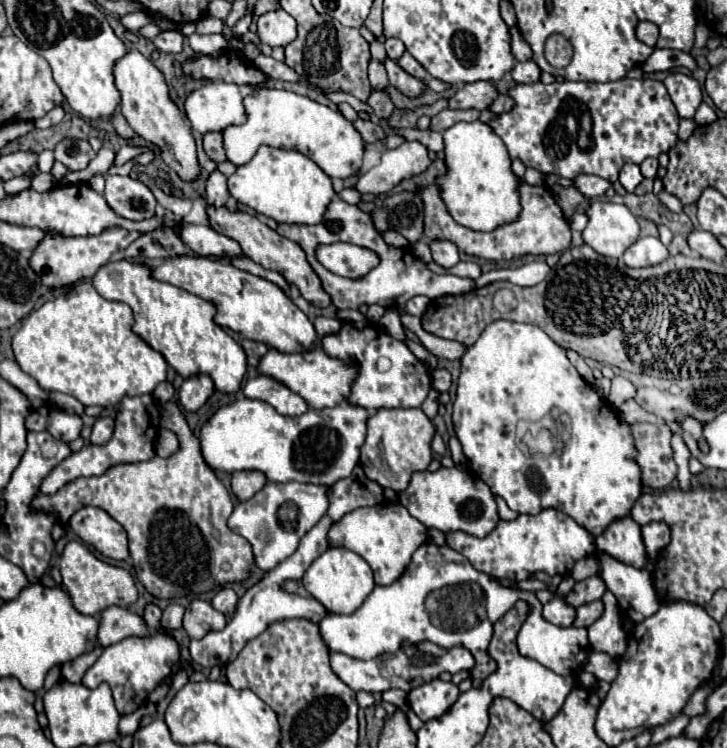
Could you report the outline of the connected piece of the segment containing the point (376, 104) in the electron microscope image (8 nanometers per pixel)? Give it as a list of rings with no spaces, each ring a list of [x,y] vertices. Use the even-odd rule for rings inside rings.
[[[373,91],[373,93],[369,95],[367,103],[373,107],[373,111],[375,111],[377,117],[389,117],[389,115],[393,113],[393,103],[391,103],[391,99],[387,97],[385,91]]]

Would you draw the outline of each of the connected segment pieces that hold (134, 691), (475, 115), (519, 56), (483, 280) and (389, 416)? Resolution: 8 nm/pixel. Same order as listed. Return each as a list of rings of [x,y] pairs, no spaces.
[[[151,633],[151,637],[127,637],[103,649],[101,657],[93,663],[93,667],[87,669],[83,685],[95,689],[99,683],[107,683],[111,687],[117,711],[125,715],[143,705],[147,695],[165,681],[165,677],[171,673],[177,661],[179,661],[179,645],[173,637],[165,633]]]
[[[443,109],[439,115],[435,115],[431,119],[431,129],[433,131],[445,131],[451,125],[459,123],[459,121],[477,121],[479,119],[479,111],[477,109],[467,109],[467,111],[453,111],[453,109]]]
[[[511,27],[511,49],[513,49],[513,55],[515,55],[517,61],[531,59],[531,47],[523,41],[517,27]]]
[[[531,261],[517,269],[493,269],[489,273],[483,273],[475,283],[477,287],[483,287],[493,281],[511,281],[513,285],[519,285],[519,287],[533,287],[541,283],[547,273],[549,273],[549,267],[545,261]]]
[[[379,409],[369,417],[367,439],[361,447],[361,467],[371,481],[401,493],[415,471],[425,471],[433,459],[431,439],[435,427],[421,409]]]

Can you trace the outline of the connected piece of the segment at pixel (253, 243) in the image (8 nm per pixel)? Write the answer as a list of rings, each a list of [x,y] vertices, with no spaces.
[[[207,205],[207,217],[209,217],[209,225],[217,231],[217,233],[223,233],[231,239],[235,239],[243,253],[253,259],[255,263],[259,263],[261,267],[265,269],[273,269],[273,271],[279,271],[281,275],[285,275],[285,279],[293,285],[299,287],[301,295],[317,305],[317,307],[327,307],[331,303],[331,297],[323,291],[321,287],[321,281],[319,277],[315,275],[315,271],[307,265],[307,259],[305,259],[305,253],[303,249],[295,243],[295,241],[289,241],[281,235],[277,235],[277,231],[269,229],[265,223],[259,221],[257,215],[249,215],[245,211],[229,211],[227,207],[213,207],[213,205]]]

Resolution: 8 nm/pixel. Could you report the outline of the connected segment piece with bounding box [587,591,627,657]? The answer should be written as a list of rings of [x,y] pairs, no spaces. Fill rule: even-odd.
[[[607,591],[601,601],[605,605],[601,617],[587,627],[591,649],[603,651],[611,657],[623,655],[623,649],[627,649],[627,635],[621,629],[621,611],[617,599],[611,591]]]

